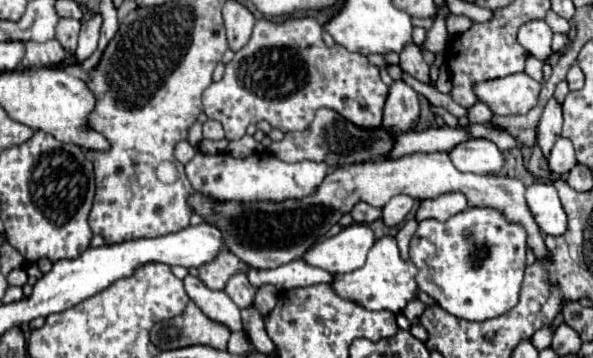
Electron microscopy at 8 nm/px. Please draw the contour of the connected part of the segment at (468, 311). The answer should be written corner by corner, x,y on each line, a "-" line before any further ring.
467,208
451,216
445,222
423,220
411,238
411,262
417,268
415,282
419,290
427,292
437,300
437,304
449,314
465,320
487,320
511,310
521,292
523,272
525,272
525,252
527,252
527,232
521,224
505,220
503,212
495,208

